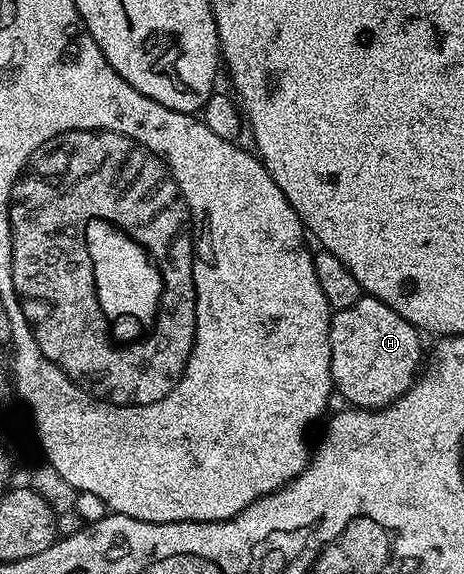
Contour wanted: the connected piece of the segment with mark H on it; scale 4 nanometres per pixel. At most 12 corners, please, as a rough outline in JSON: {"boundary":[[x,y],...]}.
{"boundary":[[364,294],[335,312],[331,382],[385,408],[425,360],[420,329]]}

